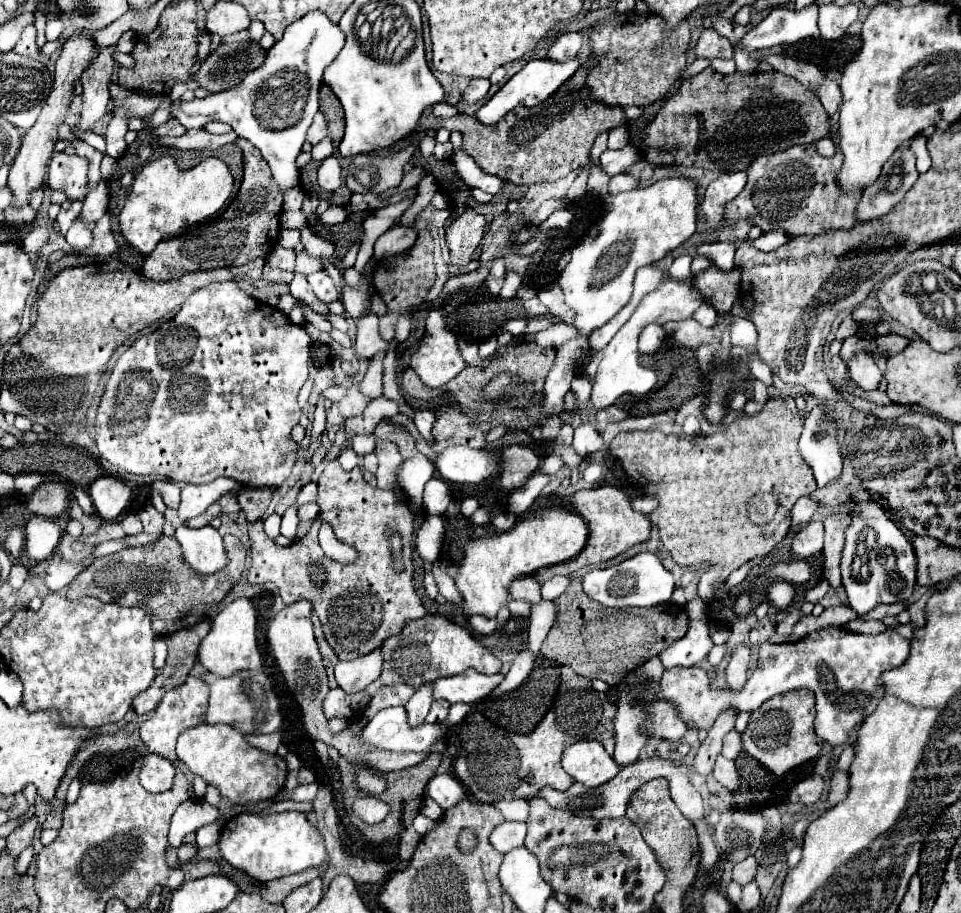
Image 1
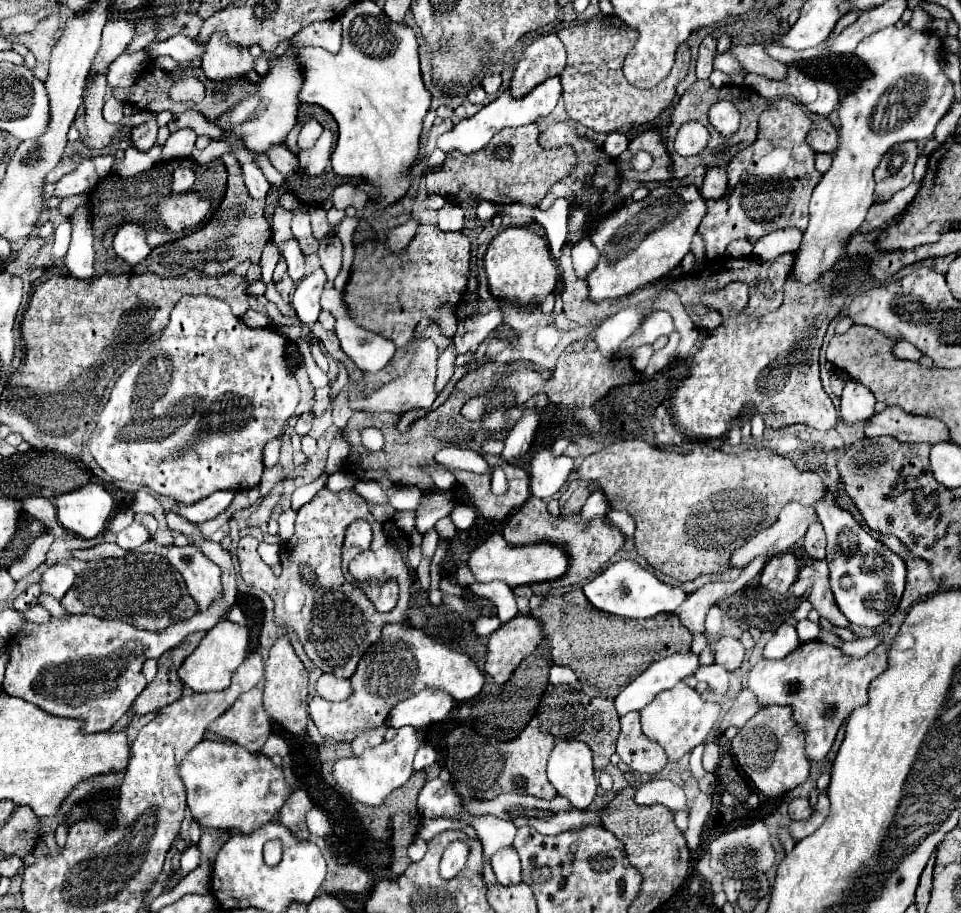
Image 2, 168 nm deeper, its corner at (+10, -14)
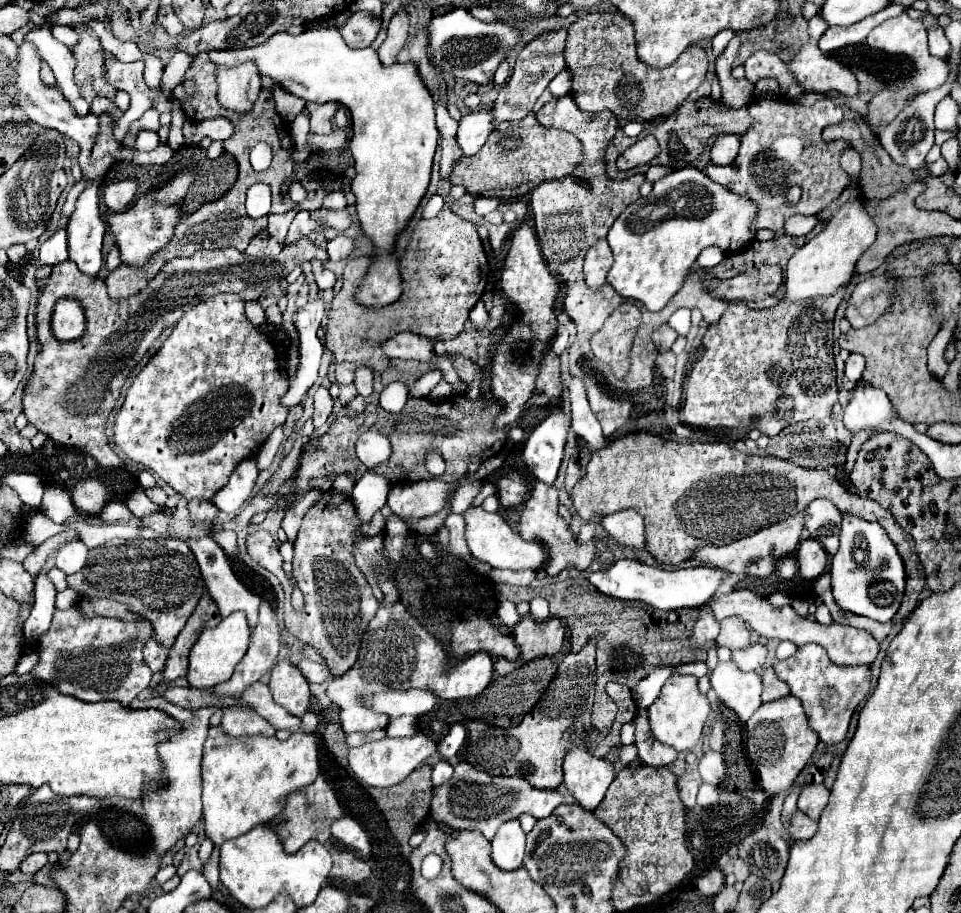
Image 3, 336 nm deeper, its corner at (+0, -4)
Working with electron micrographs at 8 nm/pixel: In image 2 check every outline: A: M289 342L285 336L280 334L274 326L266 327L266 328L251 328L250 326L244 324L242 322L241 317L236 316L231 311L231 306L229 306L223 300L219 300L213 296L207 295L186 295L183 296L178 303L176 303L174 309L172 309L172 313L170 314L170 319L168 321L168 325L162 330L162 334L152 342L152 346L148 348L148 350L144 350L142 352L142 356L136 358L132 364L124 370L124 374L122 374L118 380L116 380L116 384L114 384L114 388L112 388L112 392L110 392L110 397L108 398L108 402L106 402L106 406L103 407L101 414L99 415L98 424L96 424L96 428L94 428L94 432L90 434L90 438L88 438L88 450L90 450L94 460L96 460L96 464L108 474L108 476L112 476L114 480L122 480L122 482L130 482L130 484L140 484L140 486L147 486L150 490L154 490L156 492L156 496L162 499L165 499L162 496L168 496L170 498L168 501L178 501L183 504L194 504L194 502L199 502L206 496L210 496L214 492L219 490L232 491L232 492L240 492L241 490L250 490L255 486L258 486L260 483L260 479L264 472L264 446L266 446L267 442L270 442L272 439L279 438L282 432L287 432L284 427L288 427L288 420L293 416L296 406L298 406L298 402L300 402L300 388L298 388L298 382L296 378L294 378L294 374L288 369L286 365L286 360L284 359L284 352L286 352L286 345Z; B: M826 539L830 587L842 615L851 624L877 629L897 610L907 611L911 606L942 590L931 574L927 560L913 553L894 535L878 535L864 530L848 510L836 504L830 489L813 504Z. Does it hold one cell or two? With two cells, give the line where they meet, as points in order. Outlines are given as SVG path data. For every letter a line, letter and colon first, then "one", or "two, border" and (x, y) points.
A: one
B: two, border (878, 536), (887, 547), (896, 552), (905, 562), (905, 584), (898, 604), (899, 609)

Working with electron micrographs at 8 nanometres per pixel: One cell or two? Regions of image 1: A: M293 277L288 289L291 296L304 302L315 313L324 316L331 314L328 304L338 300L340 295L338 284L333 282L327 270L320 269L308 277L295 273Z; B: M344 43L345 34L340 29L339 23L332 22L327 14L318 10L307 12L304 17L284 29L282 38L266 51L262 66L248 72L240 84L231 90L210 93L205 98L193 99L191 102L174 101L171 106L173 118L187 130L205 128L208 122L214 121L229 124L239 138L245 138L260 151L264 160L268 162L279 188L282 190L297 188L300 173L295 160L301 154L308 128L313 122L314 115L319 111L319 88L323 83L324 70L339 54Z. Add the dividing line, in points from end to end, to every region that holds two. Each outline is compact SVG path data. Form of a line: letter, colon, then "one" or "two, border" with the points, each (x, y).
A: two, border (307, 277), (306, 280), (310, 289), (327, 305)
B: one

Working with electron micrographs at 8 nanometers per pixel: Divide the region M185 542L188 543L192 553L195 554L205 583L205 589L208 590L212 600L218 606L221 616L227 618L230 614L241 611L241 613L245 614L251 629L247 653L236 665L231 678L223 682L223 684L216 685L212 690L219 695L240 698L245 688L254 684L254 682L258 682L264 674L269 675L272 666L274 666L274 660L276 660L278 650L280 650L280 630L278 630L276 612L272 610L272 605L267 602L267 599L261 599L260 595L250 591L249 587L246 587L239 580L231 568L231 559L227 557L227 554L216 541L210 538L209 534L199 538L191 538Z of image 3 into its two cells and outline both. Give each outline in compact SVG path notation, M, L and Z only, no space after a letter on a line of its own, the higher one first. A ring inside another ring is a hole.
M209 534L203 537L191 538L185 541L191 547L192 553L195 554L196 561L200 567L200 573L205 583L205 589L208 590L212 600L218 606L219 612L223 618L227 618L232 613L241 611L247 618L250 629L258 623L258 607L261 604L260 595L249 590L242 581L239 580L231 568L230 558L227 557L224 550L210 538Z
M261 599L261 604L258 607L258 623L251 629L249 638L249 645L247 653L236 665L231 678L229 678L223 684L218 684L213 688L213 692L219 695L227 695L232 698L240 698L244 693L244 689L248 686L258 682L264 674L269 675L274 666L274 660L278 656L278 650L280 650L280 630L278 630L278 618L276 618L276 612L272 610L271 603L267 602L267 599Z

